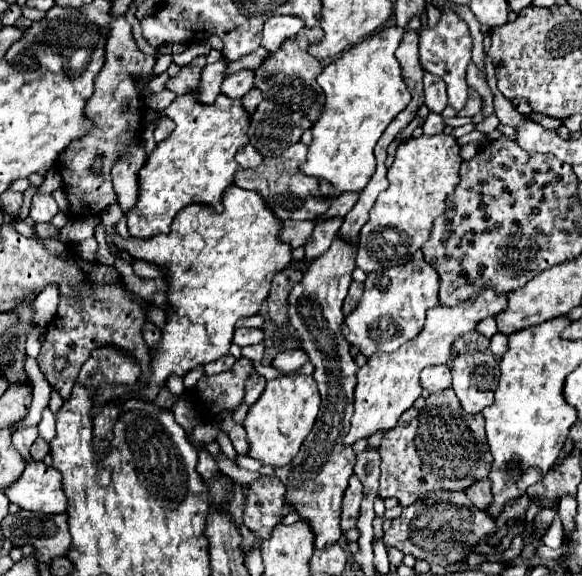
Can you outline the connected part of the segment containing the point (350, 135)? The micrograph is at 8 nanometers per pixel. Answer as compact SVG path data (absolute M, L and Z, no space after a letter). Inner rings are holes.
M414 17L405 29L397 25L383 27L375 35L345 51L317 77L317 83L325 91L327 103L323 115L311 129L313 143L307 153L307 163L301 165L305 175L321 179L321 187L315 191L317 197L361 191L371 179L371 173L375 173L373 147L387 125L411 101L411 91L405 83L403 69L395 59L395 51L403 41L403 33L417 31L419 27L421 20L418 17Z

